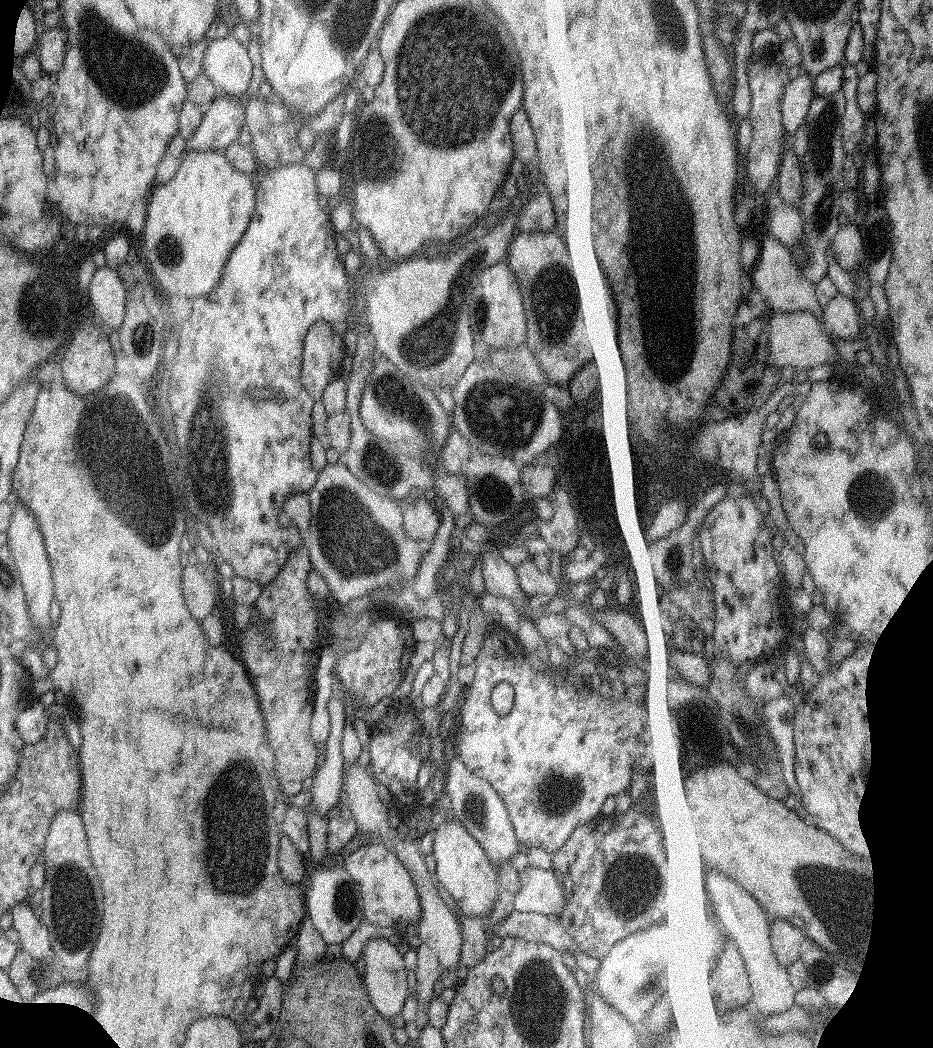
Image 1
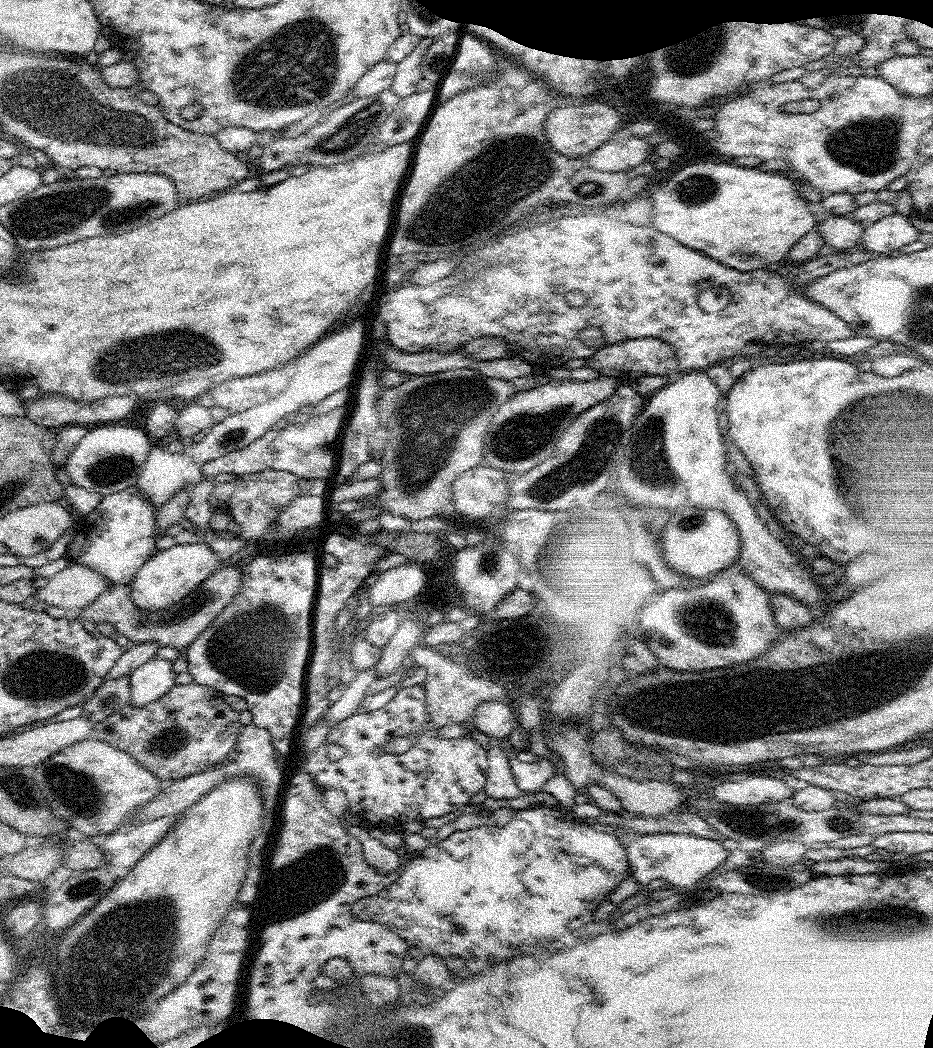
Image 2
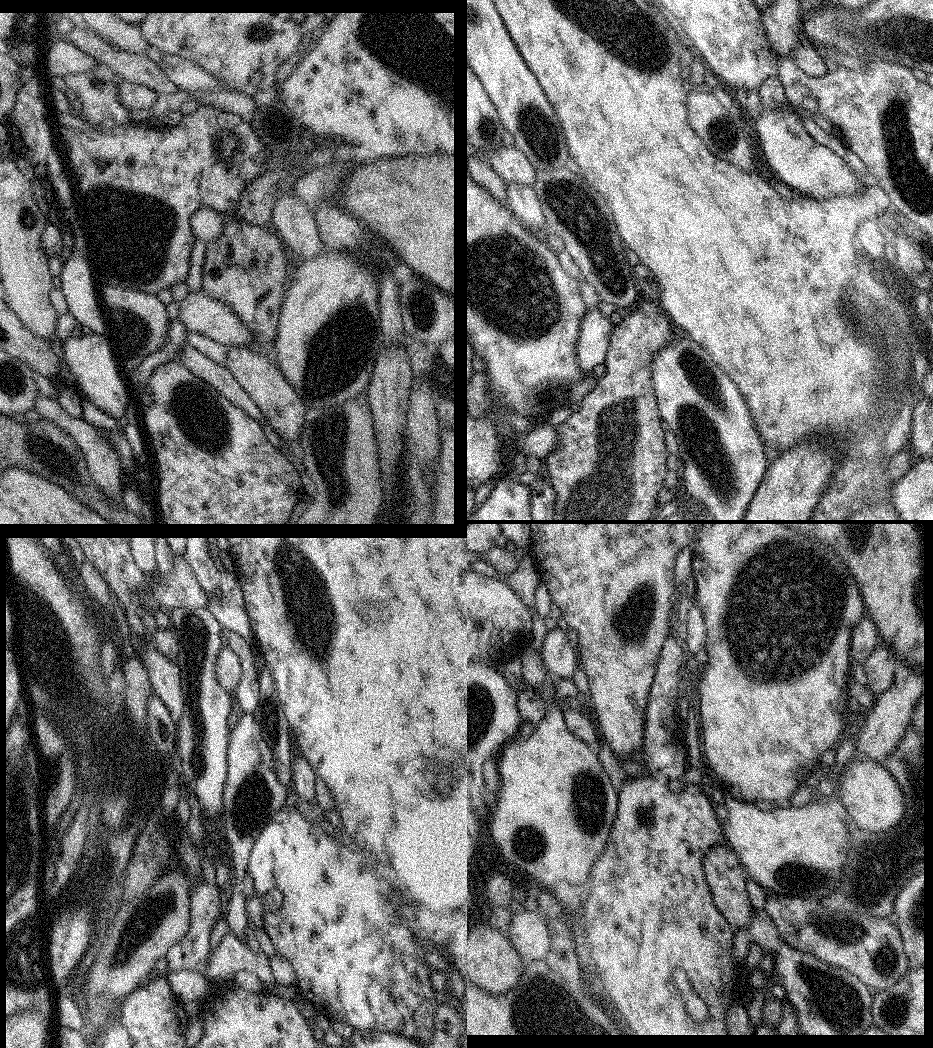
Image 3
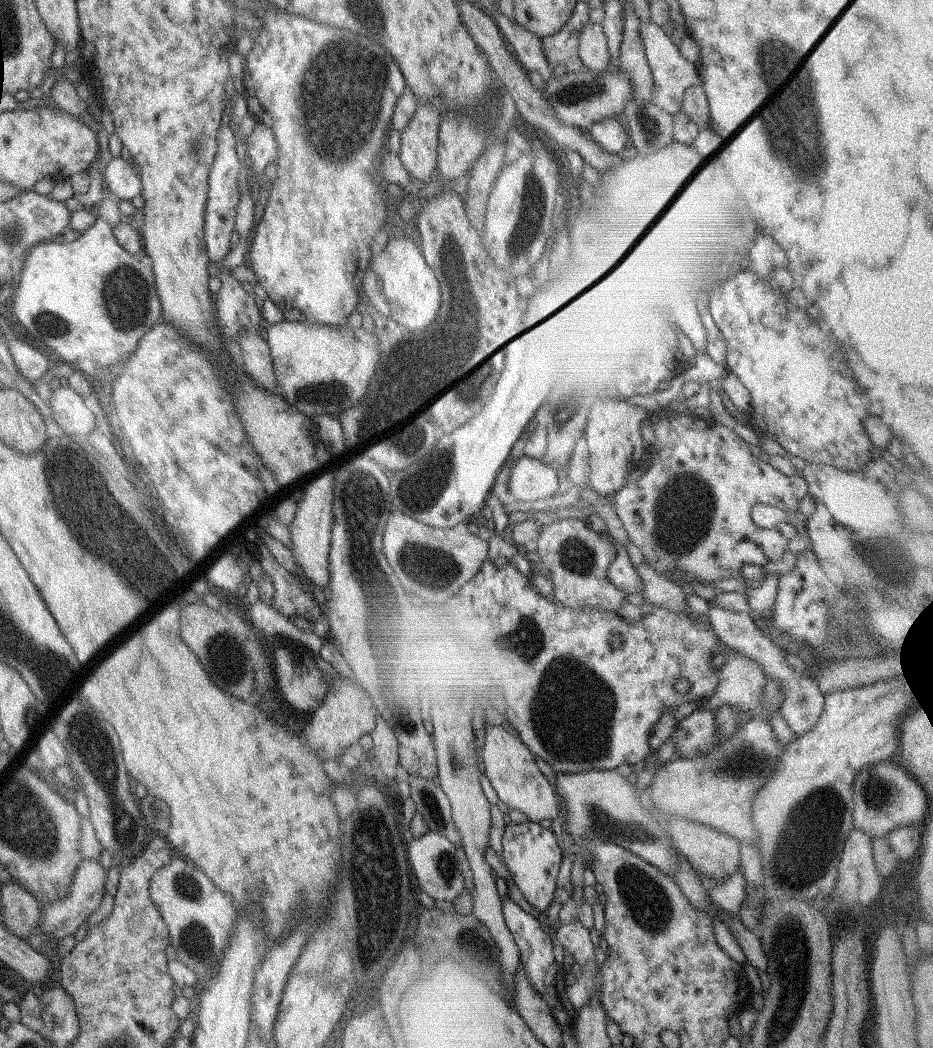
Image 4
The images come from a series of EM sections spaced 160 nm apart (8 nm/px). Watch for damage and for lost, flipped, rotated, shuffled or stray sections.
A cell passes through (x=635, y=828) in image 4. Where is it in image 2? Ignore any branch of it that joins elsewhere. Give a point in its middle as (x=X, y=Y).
(x=176, y=627)

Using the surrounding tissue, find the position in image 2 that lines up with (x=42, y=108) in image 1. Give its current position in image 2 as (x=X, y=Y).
(x=829, y=64)

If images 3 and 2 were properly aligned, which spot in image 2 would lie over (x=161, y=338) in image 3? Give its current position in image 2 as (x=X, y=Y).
(x=150, y=647)

